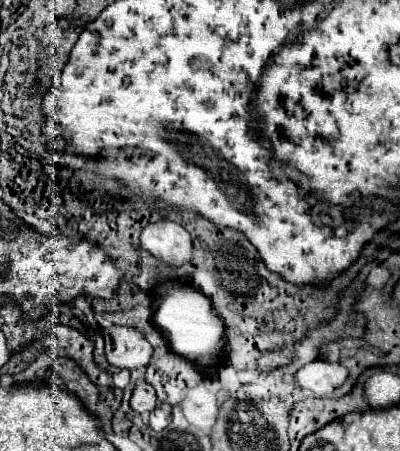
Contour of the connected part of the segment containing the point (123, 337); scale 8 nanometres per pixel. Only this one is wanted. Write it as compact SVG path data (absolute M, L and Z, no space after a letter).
M113 325L103 331L103 337L105 355L111 365L121 369L135 369L149 363L153 347L141 331L125 325Z

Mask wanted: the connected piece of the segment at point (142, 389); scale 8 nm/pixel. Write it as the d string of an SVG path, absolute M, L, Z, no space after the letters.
M149 383L137 385L131 397L131 409L137 413L151 413L155 407L157 407L155 389Z

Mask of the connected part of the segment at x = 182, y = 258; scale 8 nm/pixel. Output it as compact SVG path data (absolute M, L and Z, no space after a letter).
M169 219L149 223L141 233L141 245L159 261L175 267L183 265L193 257L189 231Z

